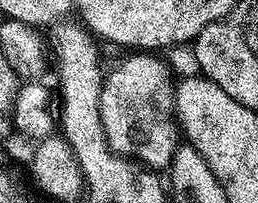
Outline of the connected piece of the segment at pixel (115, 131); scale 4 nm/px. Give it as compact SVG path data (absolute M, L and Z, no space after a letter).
M129 54L122 64L104 73L99 94L99 118L103 122L103 134L109 143L109 149L119 156L124 156L138 165L146 164L149 168L168 169L169 163L175 158L179 147L179 128L172 119L157 112L157 104L153 99L165 80L165 64L156 60L153 54Z

